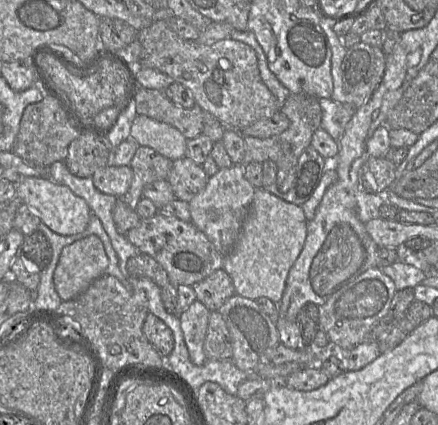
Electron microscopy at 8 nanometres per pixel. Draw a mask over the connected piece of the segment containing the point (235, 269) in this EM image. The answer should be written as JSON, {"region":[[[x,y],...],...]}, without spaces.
{"region":[[[256,189],[236,243],[231,252],[223,256],[222,268],[232,279],[235,294],[252,300],[266,297],[278,305],[285,289],[288,273],[303,249],[307,225],[308,221],[301,206],[288,203],[264,189]]]}

